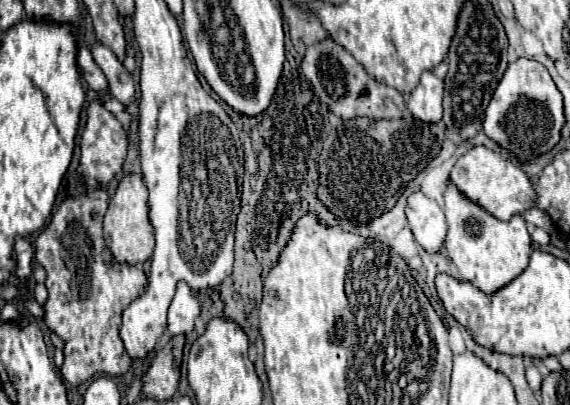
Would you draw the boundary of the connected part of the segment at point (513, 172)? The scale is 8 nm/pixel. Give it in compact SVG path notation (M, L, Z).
M475 146L469 150L463 158L457 160L457 164L451 170L451 180L457 184L465 196L469 196L473 202L481 204L487 212L491 212L499 220L511 220L515 214L525 214L527 210L535 208L537 192L531 178L521 170L521 166L513 160L509 160L505 154L493 152L485 146Z

